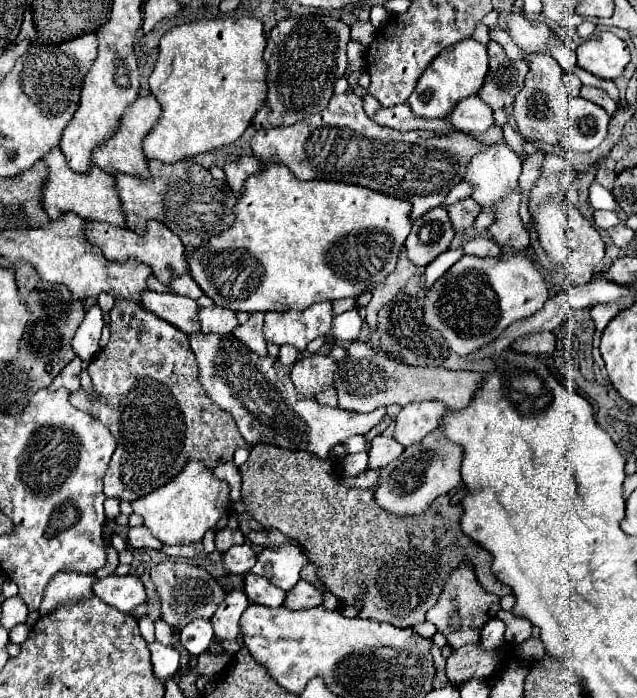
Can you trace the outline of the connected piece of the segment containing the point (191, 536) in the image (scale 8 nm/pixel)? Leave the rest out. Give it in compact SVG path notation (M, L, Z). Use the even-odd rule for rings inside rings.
M190 460L168 484L158 490L138 498L132 504L134 514L144 518L144 526L164 544L192 544L200 542L208 530L216 526L222 516L228 516L230 508L230 488L226 482L218 480L210 468L198 460Z

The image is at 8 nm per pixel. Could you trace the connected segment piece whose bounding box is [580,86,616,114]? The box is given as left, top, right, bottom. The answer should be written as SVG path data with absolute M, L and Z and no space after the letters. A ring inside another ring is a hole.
M582 86L580 96L586 98L586 100L590 100L590 102L594 102L594 104L598 104L598 106L602 106L608 114L612 114L614 108L616 108L616 102L604 90L594 88L594 86Z

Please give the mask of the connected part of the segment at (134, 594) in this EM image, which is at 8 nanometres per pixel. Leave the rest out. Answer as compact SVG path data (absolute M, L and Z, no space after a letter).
M110 574L106 578L100 578L92 590L102 602L126 614L134 614L138 606L146 604L146 590L138 576Z

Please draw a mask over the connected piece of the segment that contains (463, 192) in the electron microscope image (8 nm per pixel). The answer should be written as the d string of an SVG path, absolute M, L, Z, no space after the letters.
M460 182L458 186L454 186L454 188L450 190L450 194L446 196L446 200L444 200L444 206L442 206L442 208L452 206L454 202L458 202L458 200L462 200L462 198L466 198L466 196L470 196L470 186L466 186L466 182Z

